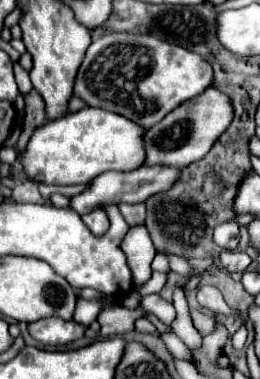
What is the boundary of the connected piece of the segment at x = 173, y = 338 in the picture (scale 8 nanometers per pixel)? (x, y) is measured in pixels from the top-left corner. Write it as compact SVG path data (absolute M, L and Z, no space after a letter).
M169 329L169 331L165 331L163 335L161 335L161 339L163 339L163 343L167 345L167 349L177 357L177 359L185 359L185 361L191 361L191 357L189 357L189 349L187 349L187 345L175 335L175 331L173 329Z

